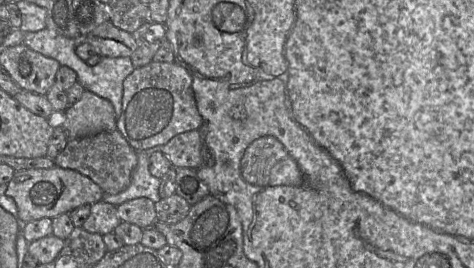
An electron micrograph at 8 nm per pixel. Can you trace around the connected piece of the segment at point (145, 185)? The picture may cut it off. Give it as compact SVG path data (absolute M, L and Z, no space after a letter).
M137 151L138 163L134 169L129 186L118 194L104 194L102 201L119 206L135 198L146 197L154 203L161 200L159 195L160 178L149 171L149 157L145 152Z

